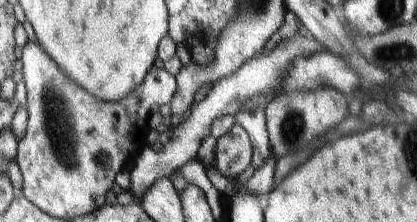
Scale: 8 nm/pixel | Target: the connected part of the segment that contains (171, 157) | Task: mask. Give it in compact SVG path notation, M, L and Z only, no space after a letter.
M291 36L283 39L271 53L259 55L259 57L251 58L242 63L241 67L235 71L235 75L223 77L223 79L214 82L209 94L203 101L192 106L177 124L173 135L163 144L163 148L159 152L153 151L149 145L145 145L134 157L133 166L130 170L131 185L129 185L127 191L133 197L137 197L139 203L141 203L141 198L157 179L169 178L176 169L183 167L188 161L197 159L201 141L211 134L211 123L214 119L227 114L234 116L241 110L243 101L257 97L257 95L269 95L269 93L277 91L283 85L283 77L287 75L287 69L295 59L309 57L313 53L324 50L325 47L321 43L317 43L313 37Z

